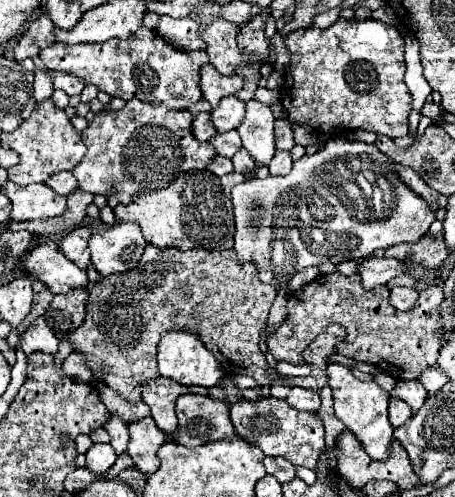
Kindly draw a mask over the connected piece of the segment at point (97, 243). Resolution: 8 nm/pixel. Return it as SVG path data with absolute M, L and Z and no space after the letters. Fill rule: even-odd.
M116 223L114 227L96 231L88 241L92 265L102 277L132 269L146 245L148 243L136 223Z

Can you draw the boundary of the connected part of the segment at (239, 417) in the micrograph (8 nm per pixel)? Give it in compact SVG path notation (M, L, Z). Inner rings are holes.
M268 397L268 399L256 399L256 401L246 401L246 399L236 401L230 407L230 419L236 429L236 435L260 447L264 455L272 455L272 457L280 455L280 457L286 457L294 465L304 465L316 471L318 459L324 451L322 419L318 413L298 411L290 407L286 399Z

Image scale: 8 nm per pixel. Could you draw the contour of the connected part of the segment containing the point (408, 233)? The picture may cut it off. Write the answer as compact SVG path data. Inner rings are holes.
M330 139L324 149L314 155L304 155L294 161L288 175L246 179L232 189L232 205L236 217L234 251L240 263L254 263L262 283L276 289L286 289L294 273L306 267L318 267L326 261L342 263L350 259L366 259L378 249L386 249L398 243L416 243L424 237L434 221L428 205L412 193L400 179L396 179L392 161L368 143L348 143L342 139ZM364 173L374 173L374 185Z

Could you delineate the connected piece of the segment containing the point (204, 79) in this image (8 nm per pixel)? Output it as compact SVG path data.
M212 65L202 67L200 71L200 89L204 93L204 99L216 107L222 97L238 93L242 87L242 77L238 75L222 75Z

